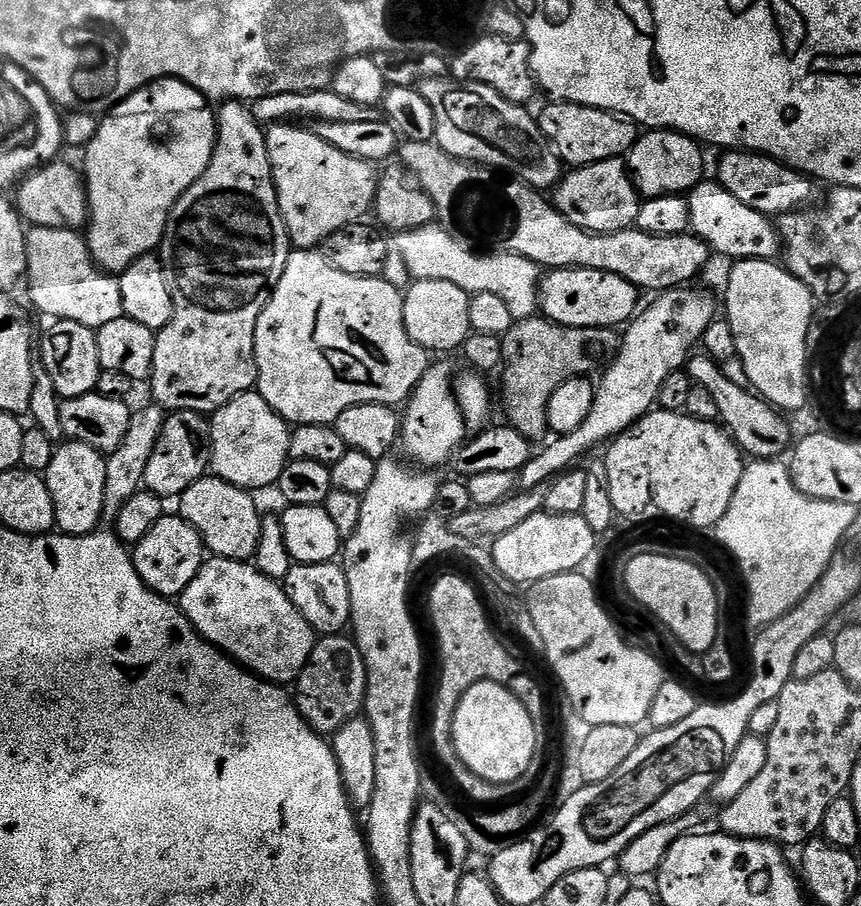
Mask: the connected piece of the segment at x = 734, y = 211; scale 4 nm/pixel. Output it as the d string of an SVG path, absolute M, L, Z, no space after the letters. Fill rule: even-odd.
M701 182L687 193L691 235L708 245L713 253L729 256L729 261L738 260L772 260L778 252L778 232L773 221L763 216L758 210L750 210L750 206L742 206L730 190L726 190L718 182Z

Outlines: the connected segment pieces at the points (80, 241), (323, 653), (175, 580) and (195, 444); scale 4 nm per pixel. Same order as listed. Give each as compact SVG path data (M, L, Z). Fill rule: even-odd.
M33 227L27 233L27 241L29 288L33 309L37 308L44 316L52 316L48 318L53 321L78 322L93 330L106 326L106 322L114 322L119 316L124 315L119 279L96 267L96 261L93 260L92 253L88 250L88 241L79 231Z
M344 634L320 636L306 666L294 681L295 688L296 709L304 715L304 721L325 738L331 737L347 720L361 715L364 695L368 692L368 668L355 639Z
M164 514L161 515L158 522L154 522L150 534L146 534L146 538L142 538L131 549L130 555L132 557L132 565L135 566L136 572L150 591L156 592L165 598L176 598L186 590L186 586L190 586L194 574L198 574L198 570L206 559L206 549L203 540L198 534L198 530L194 530L194 526L187 524L183 516L179 514L173 514L173 516Z
M174 412L165 419L154 454L146 462L143 487L161 498L179 498L194 482L203 480L212 459L212 429L198 412Z

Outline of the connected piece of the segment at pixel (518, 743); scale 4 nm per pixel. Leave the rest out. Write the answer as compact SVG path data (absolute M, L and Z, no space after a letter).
M480 680L466 689L452 716L450 744L456 747L455 759L478 774L478 778L486 778L486 782L495 784L522 778L538 754L538 738L534 734L534 722L530 714L526 714L526 706L514 698L507 686L496 680Z

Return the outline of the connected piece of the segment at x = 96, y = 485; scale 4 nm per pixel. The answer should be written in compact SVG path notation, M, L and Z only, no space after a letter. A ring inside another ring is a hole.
M77 440L61 443L56 449L50 466L43 472L44 481L54 502L56 528L66 536L85 536L97 531L99 520L104 516L106 494L105 453L94 450Z

